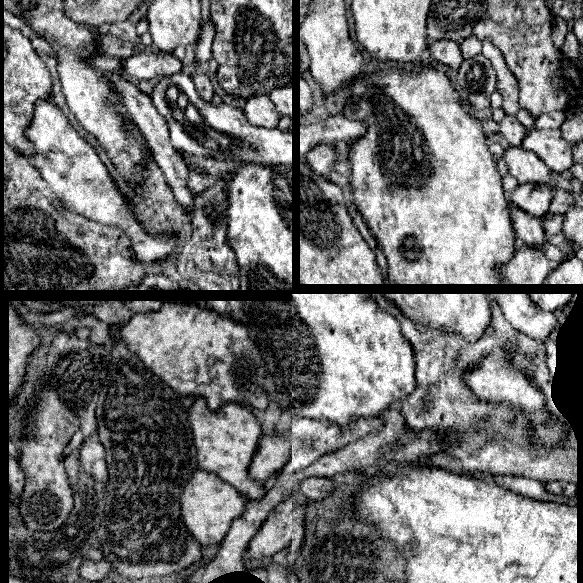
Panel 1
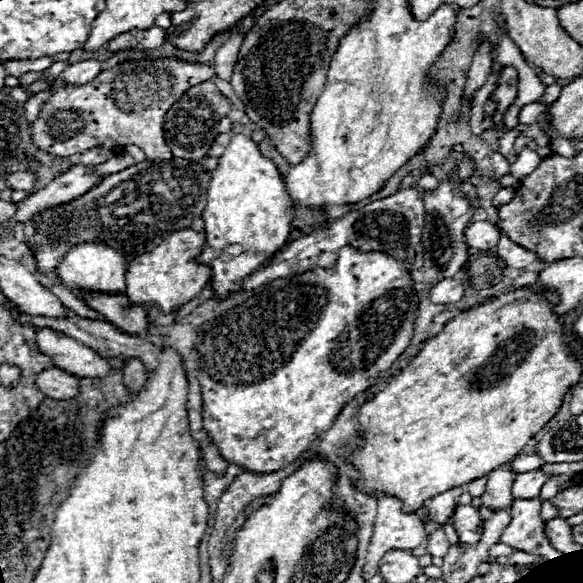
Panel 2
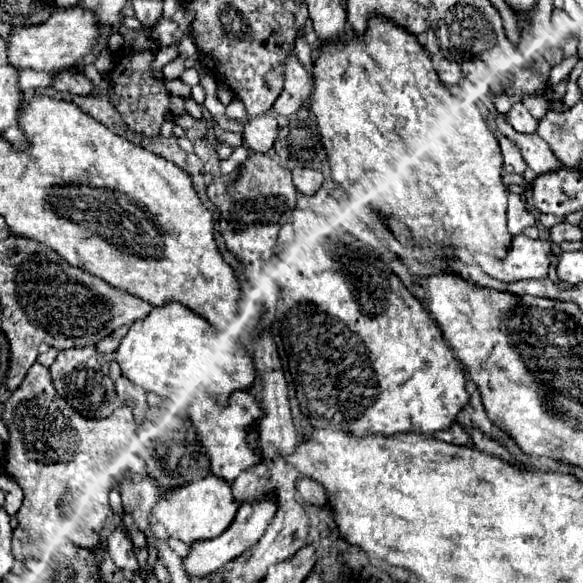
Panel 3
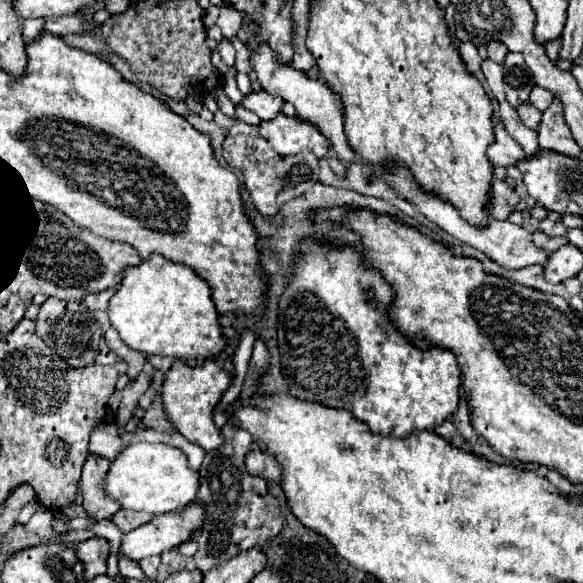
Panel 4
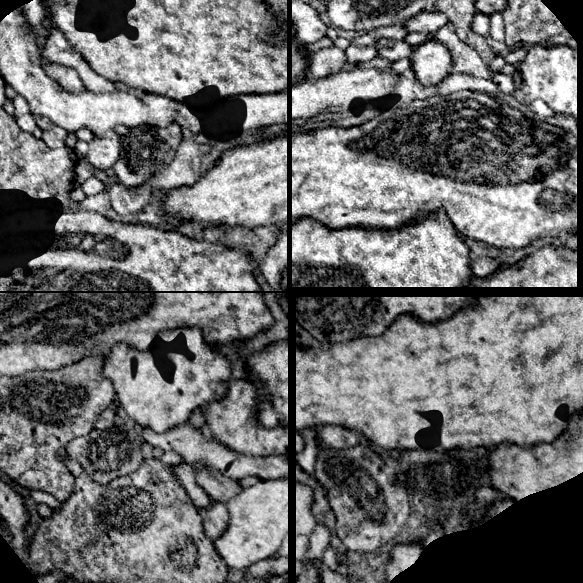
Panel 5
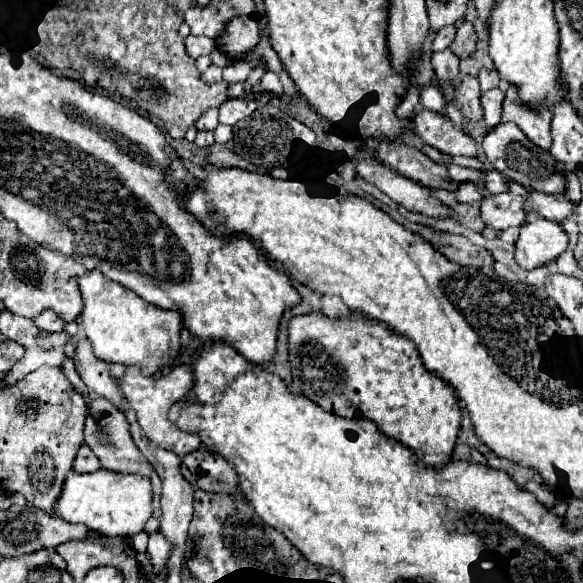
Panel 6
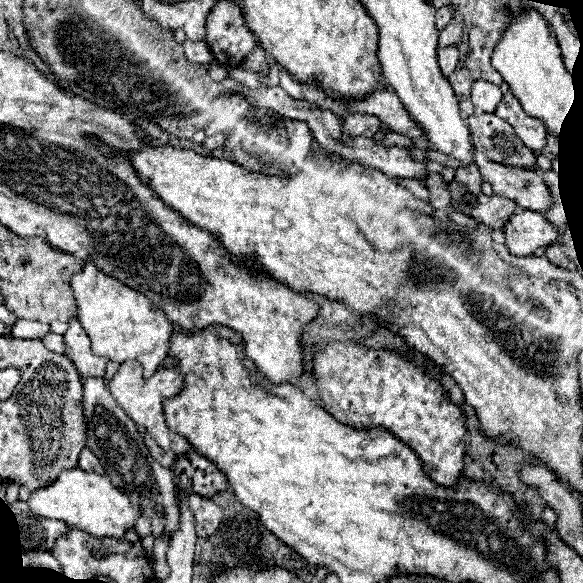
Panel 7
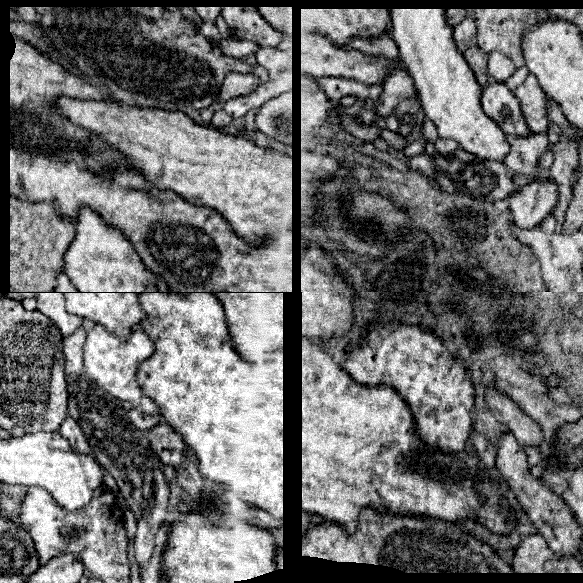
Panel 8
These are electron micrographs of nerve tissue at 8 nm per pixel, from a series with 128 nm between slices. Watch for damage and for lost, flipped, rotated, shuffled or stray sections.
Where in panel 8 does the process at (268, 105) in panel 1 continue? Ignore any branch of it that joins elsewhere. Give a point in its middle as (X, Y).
(237, 85)

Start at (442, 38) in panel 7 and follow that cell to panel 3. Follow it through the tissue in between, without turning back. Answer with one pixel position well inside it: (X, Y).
(474, 71)

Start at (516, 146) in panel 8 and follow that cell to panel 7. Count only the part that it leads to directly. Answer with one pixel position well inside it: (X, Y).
(527, 188)

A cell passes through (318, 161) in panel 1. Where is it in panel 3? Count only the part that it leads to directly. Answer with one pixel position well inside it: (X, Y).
(307, 181)

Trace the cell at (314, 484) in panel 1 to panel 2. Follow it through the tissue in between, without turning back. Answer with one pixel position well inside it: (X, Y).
(134, 375)

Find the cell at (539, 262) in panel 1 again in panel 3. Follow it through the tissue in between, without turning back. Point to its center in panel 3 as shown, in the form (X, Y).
(528, 260)

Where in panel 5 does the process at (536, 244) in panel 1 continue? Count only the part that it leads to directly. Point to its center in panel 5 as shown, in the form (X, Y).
(324, 63)

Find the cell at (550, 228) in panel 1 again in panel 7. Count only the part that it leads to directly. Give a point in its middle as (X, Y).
(495, 211)

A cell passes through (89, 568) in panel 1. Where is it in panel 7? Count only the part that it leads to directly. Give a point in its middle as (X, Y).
(88, 462)

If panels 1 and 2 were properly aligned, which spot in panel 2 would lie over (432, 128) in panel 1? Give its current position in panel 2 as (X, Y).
(503, 407)

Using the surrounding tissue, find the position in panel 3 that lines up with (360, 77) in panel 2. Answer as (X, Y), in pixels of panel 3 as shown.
(86, 220)

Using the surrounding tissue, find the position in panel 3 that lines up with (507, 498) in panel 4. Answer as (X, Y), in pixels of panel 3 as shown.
(532, 500)

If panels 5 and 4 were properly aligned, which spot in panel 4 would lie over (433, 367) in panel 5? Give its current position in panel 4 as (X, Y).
(358, 471)

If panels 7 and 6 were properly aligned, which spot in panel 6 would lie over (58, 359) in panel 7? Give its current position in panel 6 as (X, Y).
(54, 356)

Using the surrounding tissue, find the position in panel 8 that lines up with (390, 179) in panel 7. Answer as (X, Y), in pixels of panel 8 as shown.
(404, 155)

